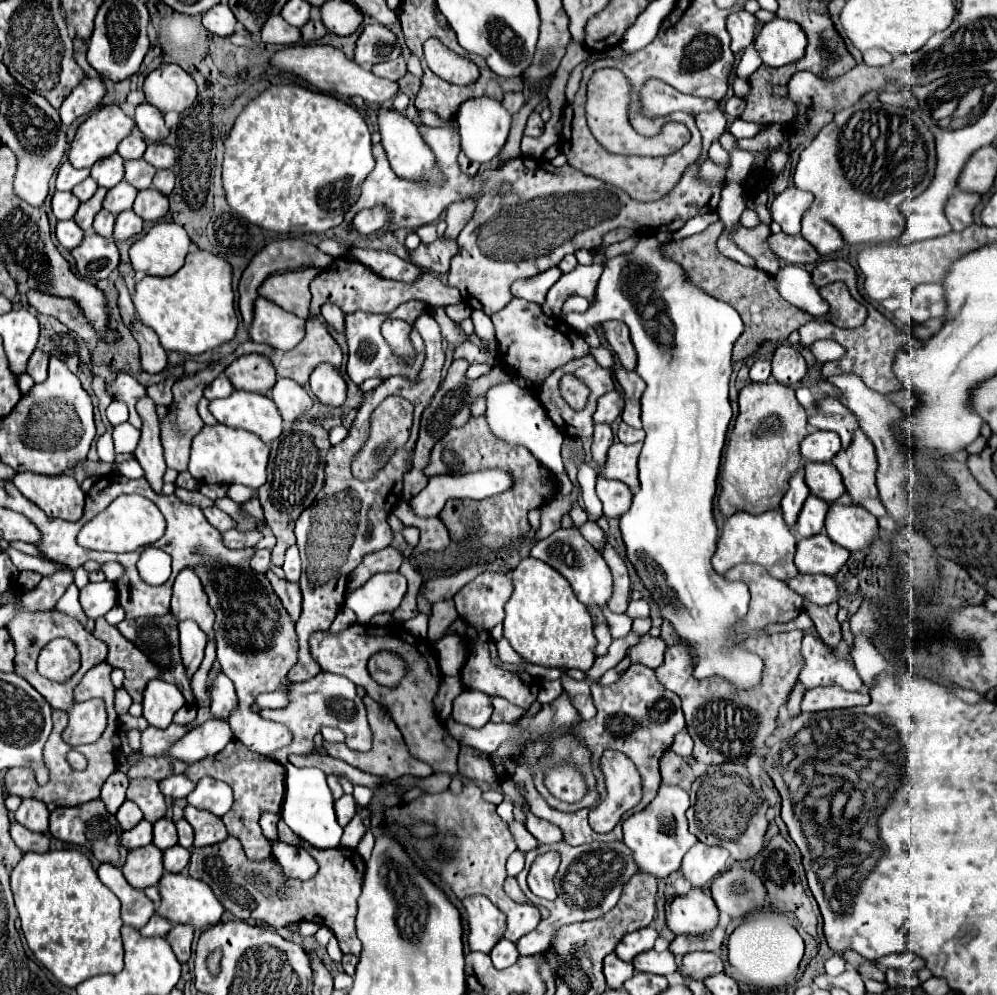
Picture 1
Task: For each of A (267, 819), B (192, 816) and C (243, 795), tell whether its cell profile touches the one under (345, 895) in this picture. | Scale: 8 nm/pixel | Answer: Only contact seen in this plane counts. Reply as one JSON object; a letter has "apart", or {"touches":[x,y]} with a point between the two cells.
{"A":{"touches":[277,828]},"B":{"touches":[210,844]},"C":{"touches":[244,850]}}

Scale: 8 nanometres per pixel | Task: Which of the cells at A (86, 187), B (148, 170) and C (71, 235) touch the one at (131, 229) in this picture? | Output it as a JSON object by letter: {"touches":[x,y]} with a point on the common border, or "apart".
{"A":"apart","B":"apart","C":"apart"}

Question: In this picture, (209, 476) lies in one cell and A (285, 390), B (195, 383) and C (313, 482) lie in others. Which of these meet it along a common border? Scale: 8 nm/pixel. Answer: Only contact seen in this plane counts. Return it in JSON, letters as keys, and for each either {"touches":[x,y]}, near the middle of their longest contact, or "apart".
{"A":"apart","B":{"touches":[190,447]},"C":{"touches":[266,467]}}

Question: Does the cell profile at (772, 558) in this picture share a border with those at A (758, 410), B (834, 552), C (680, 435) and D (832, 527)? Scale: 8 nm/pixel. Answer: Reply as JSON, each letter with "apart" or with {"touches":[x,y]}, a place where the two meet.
{"A":{"touches":[752,514]},"B":{"touches":[794,555]},"C":{"touches":[711,562]},"D":"apart"}

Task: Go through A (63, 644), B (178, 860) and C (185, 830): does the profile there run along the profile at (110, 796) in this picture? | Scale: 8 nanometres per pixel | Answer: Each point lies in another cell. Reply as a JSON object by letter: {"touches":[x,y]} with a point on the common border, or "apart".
{"A":"apart","B":"apart","C":"apart"}

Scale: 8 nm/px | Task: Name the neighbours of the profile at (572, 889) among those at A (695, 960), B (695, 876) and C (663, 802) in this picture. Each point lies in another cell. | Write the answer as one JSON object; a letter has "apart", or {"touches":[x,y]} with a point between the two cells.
{"A":"apart","B":"apart","C":{"touches":[632,854]}}

